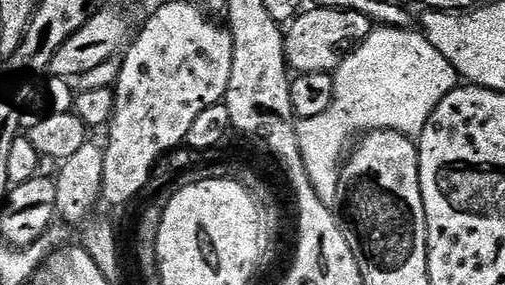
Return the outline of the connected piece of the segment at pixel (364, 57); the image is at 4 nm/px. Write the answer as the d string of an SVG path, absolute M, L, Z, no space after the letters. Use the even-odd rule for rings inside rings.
M372 29L368 38L348 54L341 72L335 74L333 104L329 104L321 116L301 118L297 122L297 144L301 144L305 172L311 175L313 192L317 192L321 204L329 207L336 205L335 198L337 202L341 194L339 181L343 175L343 164L348 157L349 147L356 139L372 130L395 130L398 134L418 136L429 116L433 116L437 104L441 104L449 92L457 89L460 82L453 64L449 64L449 60L445 60L445 56L441 56L441 52L437 52L437 48L433 48L433 44L429 44L429 40L418 29Z

